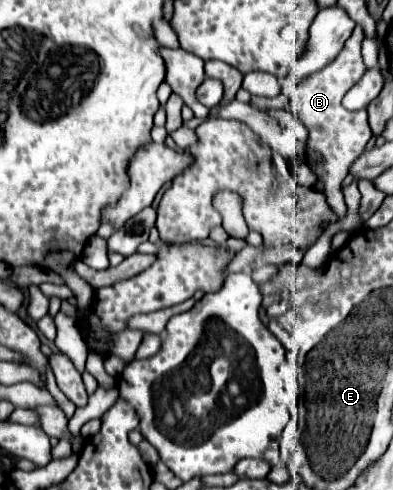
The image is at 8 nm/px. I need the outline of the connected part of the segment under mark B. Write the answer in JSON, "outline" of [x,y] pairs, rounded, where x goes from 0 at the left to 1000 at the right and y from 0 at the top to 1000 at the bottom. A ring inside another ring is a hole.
{"outline":[[[908,51],[868,108],[837,133],[827,133],[817,145],[796,153],[781,153],[776,161],[756,165],[730,157],[720,169],[720,190],[735,198],[735,227],[756,247],[766,247],[781,259],[776,288],[776,312],[786,320],[781,337],[807,357],[807,365],[822,369],[832,418],[852,431],[858,451],[873,451],[883,439],[883,418],[868,394],[868,369],[883,361],[883,341],[893,337],[893,324],[903,324],[903,316],[919,316],[919,308],[949,280],[944,259],[934,251],[934,231],[883,227],[868,214],[873,194],[898,178],[903,165],[919,161],[924,145],[934,141],[919,120],[919,84],[924,59]],[[796,316],[807,316],[807,324],[796,324]]]}

